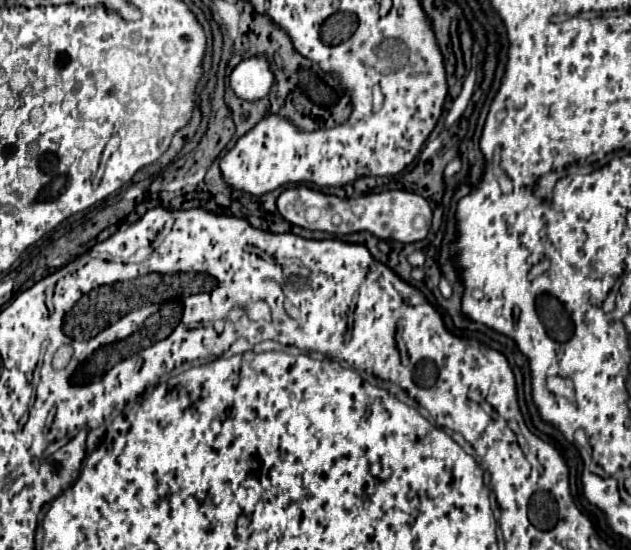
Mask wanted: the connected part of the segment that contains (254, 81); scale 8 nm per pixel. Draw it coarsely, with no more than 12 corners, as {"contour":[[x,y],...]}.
{"contour":[[264,57],[244,59],[230,73],[234,93],[256,101],[274,75]]}

